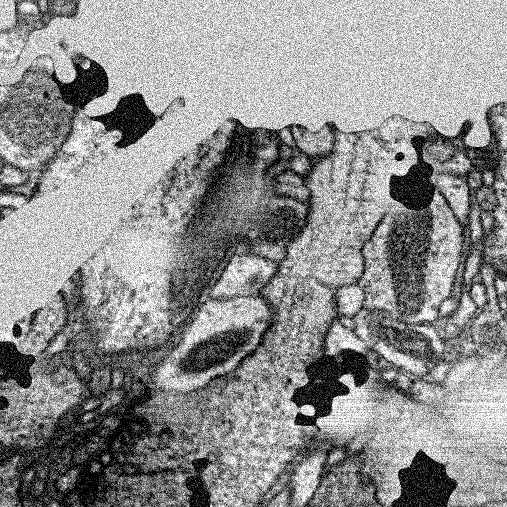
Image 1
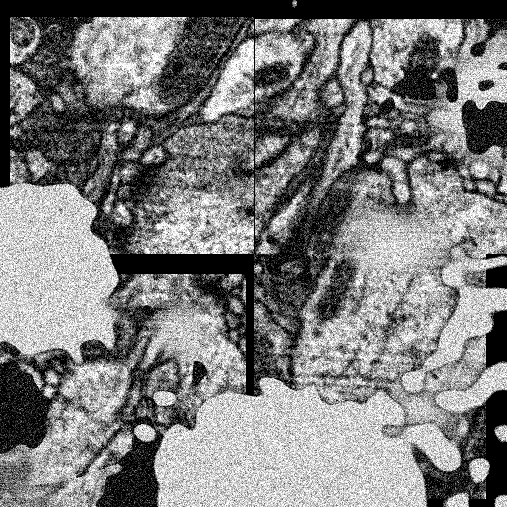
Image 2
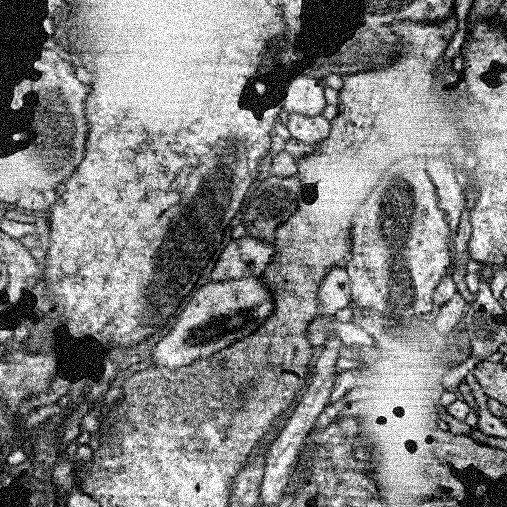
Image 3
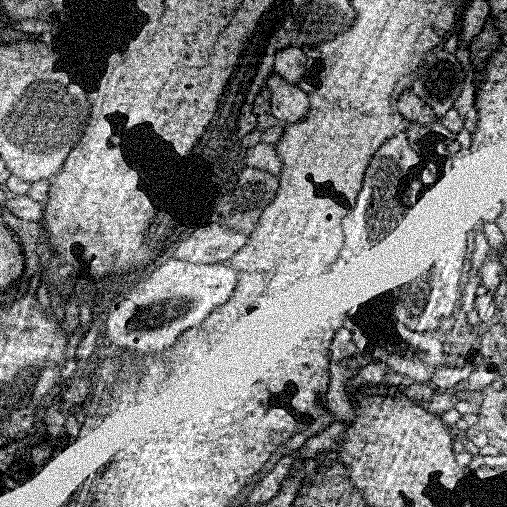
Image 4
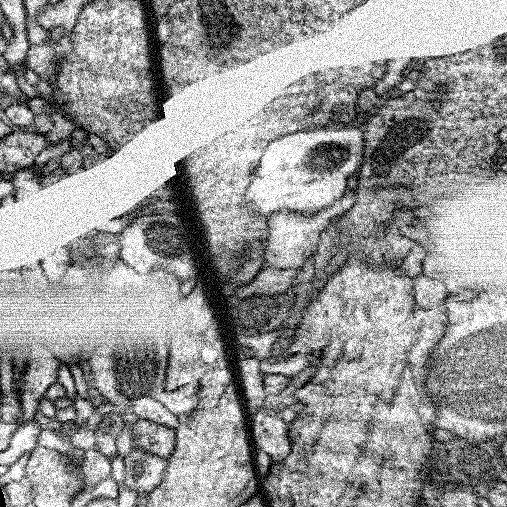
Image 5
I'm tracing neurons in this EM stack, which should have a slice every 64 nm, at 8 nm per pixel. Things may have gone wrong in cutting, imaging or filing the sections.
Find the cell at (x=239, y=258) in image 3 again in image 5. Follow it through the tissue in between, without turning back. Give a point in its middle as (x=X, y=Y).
(x=292, y=235)

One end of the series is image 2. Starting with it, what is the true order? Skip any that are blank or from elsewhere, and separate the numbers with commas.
2, 3, 1, 4, 5

